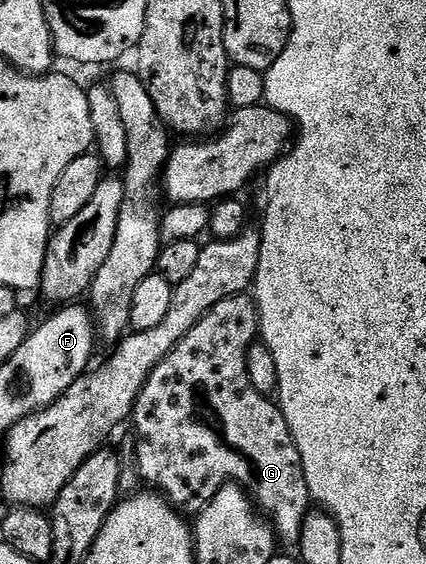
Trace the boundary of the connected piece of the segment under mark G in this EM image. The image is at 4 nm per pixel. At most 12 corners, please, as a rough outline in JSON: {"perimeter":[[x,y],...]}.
{"perimeter":[[227,297],[139,392],[135,461],[184,515],[242,485],[295,547],[312,512],[289,423]]}

